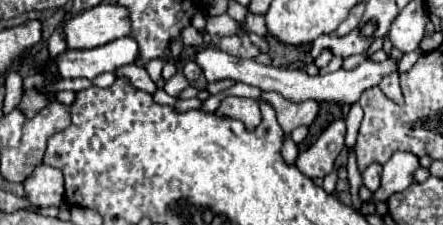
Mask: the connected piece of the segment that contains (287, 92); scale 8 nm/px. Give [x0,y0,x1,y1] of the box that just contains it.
[191,45,397,105]

